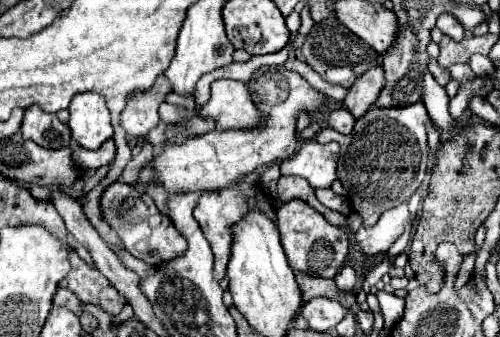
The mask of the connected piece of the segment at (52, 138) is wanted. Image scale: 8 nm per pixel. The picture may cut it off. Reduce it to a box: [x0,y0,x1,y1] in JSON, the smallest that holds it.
[20,105,72,149]

